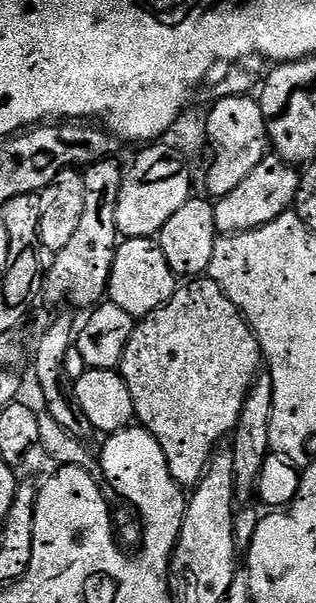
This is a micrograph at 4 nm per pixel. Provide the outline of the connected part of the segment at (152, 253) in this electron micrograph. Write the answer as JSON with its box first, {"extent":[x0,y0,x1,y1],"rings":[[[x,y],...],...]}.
{"extent":[108,238,179,320],"rings":[[[127,238],[119,241],[110,269],[108,298],[120,308],[124,308],[128,316],[136,320],[148,317],[172,300],[179,285],[179,279],[172,272],[172,268],[168,268],[168,260],[164,260],[164,252],[154,238]]]}

